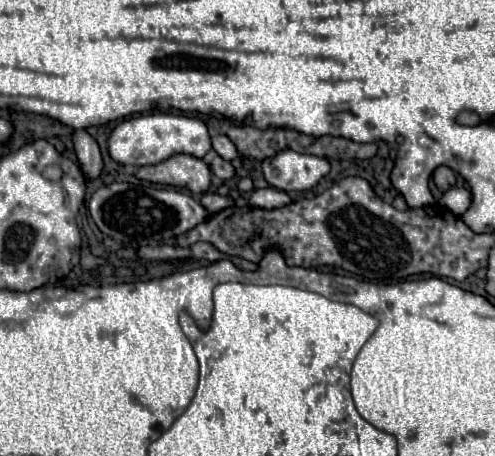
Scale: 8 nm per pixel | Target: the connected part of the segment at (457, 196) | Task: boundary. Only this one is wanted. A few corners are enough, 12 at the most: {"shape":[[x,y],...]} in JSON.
{"shape":[[451,188],[439,198],[453,214],[469,208],[471,192]]}

